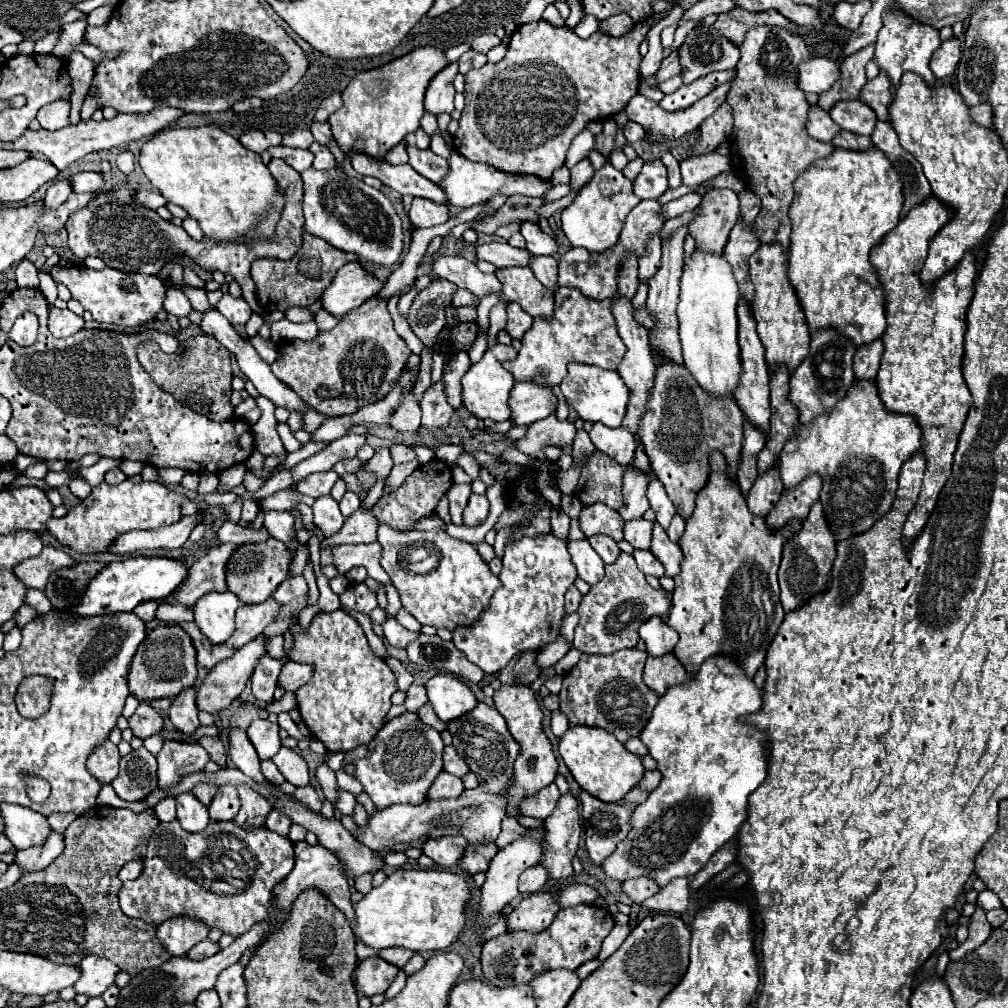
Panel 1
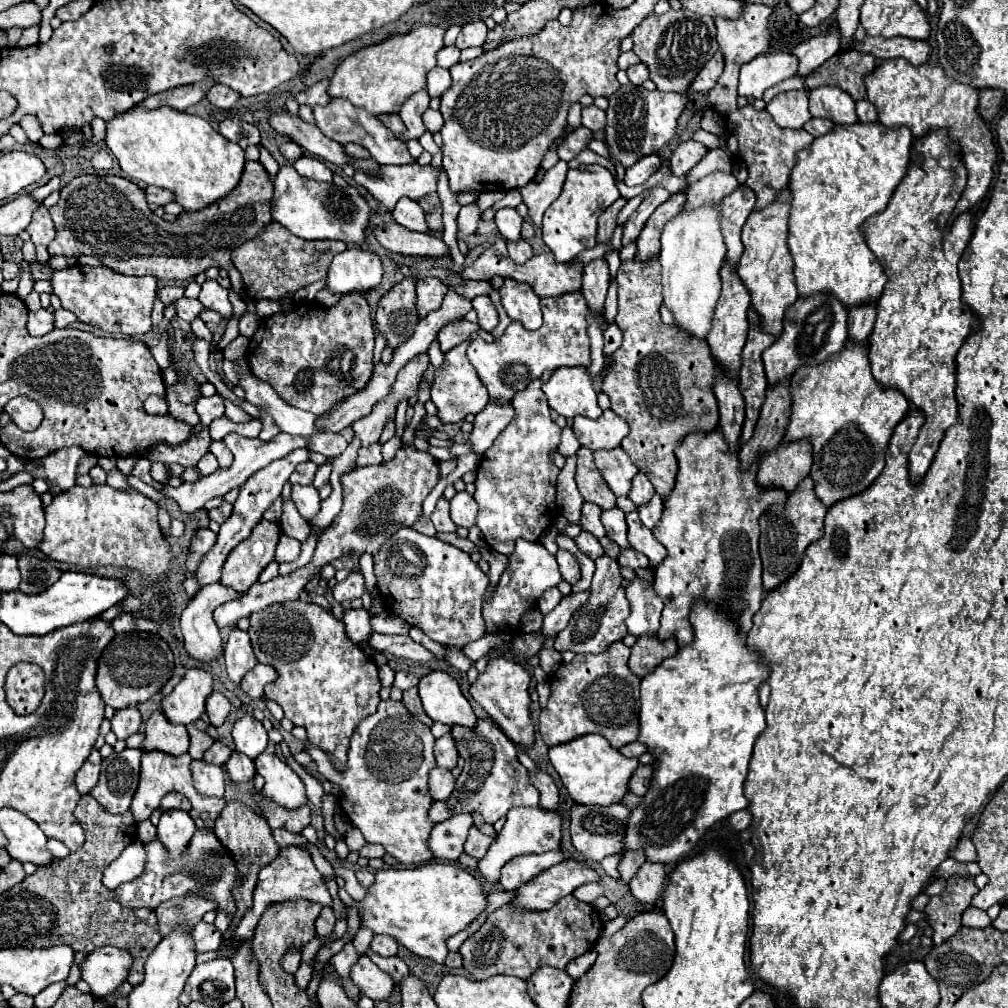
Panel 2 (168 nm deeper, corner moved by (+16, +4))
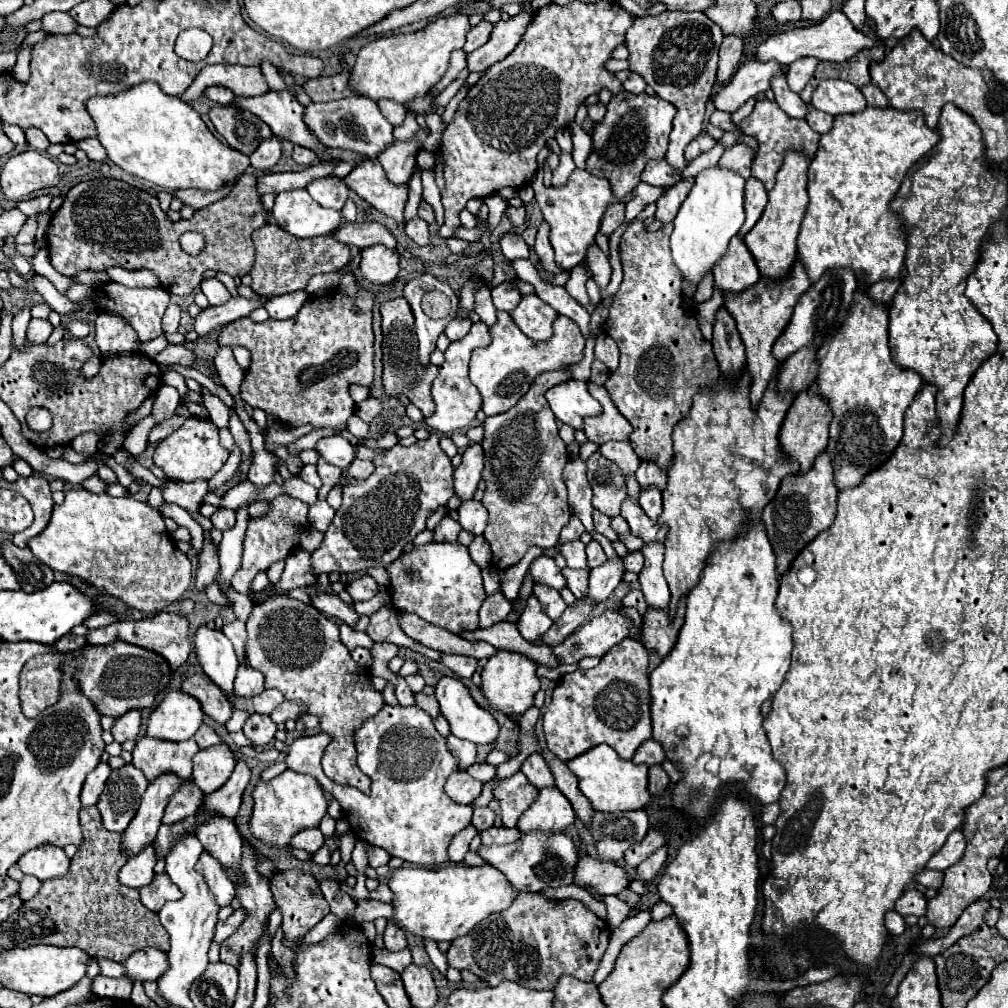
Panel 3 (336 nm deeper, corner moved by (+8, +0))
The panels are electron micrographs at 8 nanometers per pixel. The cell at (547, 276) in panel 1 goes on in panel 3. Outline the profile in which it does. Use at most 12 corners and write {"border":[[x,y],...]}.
{"border":[[518,233],[502,237],[500,247],[508,261],[528,259],[530,249]]}

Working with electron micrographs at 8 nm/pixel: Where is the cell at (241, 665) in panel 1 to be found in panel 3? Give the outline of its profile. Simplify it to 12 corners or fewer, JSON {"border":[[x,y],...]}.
{"border":[[170,691],[152,711],[146,735],[194,737],[204,711],[198,699]]}

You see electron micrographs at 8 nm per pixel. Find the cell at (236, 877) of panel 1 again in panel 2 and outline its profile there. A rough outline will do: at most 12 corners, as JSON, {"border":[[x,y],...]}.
{"border":[[196,831],[170,859],[146,843],[144,873],[116,889],[124,907],[156,909],[208,895],[234,917],[236,865],[216,835]]}

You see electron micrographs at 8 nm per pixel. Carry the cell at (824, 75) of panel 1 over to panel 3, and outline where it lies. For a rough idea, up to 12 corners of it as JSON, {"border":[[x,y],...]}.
{"border":[[746,61],[718,91],[714,105],[734,113],[786,75],[778,61]]}

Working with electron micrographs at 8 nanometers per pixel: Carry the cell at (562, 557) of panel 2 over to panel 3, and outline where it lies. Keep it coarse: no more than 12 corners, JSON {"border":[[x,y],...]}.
{"border":[[562,569],[568,589],[576,599],[588,593],[586,569]]}

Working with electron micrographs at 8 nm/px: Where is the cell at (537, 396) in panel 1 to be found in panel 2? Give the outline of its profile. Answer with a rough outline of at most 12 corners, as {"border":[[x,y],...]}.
{"border":[[488,403],[474,419],[468,443],[484,455],[512,419],[512,407]]}

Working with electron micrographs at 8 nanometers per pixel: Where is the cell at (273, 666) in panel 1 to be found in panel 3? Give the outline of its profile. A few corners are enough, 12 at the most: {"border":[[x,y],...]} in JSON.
{"border":[[238,619],[224,625],[240,665],[246,665],[246,625]]}

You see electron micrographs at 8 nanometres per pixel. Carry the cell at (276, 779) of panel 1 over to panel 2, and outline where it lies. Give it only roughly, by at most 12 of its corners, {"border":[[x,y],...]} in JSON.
{"border":[[238,751],[226,761],[232,783],[250,781],[256,775],[254,761]]}

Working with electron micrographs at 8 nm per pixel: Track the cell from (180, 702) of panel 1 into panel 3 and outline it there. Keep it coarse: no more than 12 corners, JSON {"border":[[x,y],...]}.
{"border":[[142,737],[132,763],[148,781],[168,771],[192,777],[194,739]]}

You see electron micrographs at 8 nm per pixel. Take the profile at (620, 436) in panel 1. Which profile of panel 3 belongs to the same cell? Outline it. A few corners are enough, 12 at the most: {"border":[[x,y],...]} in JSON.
{"border":[[590,383],[604,413],[584,419],[588,441],[628,441],[632,425],[608,391]]}

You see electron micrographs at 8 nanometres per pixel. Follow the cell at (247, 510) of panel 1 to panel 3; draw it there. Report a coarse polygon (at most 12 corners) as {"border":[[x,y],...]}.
{"border":[[216,509],[210,517],[220,531],[234,527],[236,513],[232,509]]}

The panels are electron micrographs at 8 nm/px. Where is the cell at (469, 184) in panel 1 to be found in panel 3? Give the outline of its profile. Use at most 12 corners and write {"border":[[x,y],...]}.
{"border":[[362,161],[344,183],[396,223],[407,184],[394,185],[378,161]]}

